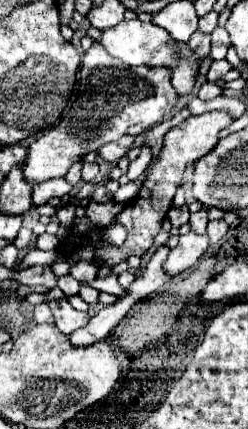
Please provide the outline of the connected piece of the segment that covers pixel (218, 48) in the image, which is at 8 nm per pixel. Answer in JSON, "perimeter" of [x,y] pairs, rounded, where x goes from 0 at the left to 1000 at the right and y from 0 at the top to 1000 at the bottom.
{"perimeter":[[[871,65],[855,75],[855,121],[847,131],[863,140],[887,140],[887,135],[911,135],[911,121],[919,121],[919,107],[927,107],[927,84],[903,65]]]}

